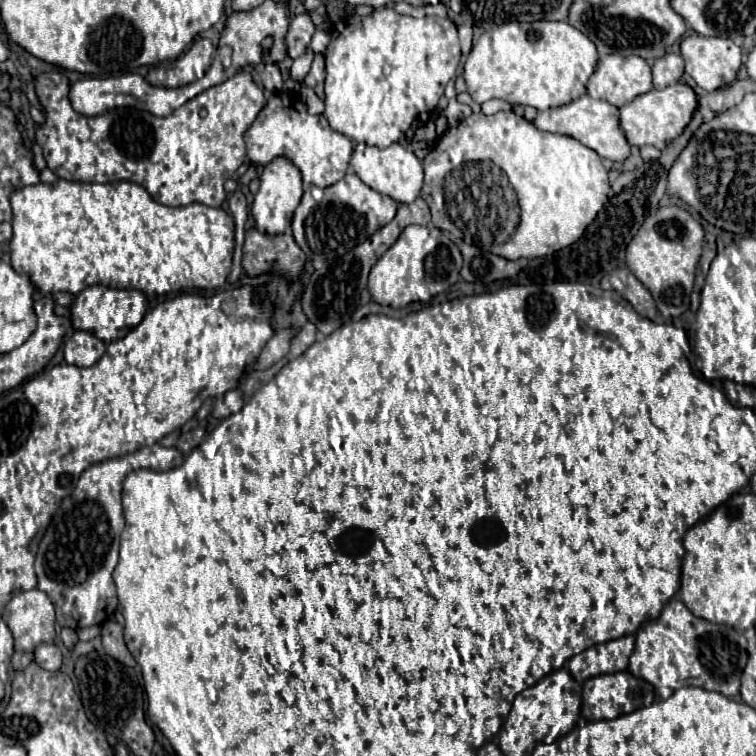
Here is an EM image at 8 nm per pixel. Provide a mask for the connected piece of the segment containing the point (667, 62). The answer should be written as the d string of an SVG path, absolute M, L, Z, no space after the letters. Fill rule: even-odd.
M667 53L653 63L653 87L665 89L679 83L683 75L683 59L677 53Z

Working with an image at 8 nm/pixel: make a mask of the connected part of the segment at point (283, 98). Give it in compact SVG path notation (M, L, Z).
M273 93L263 111L253 121L251 129L245 133L247 157L253 163L267 165L277 155L283 155L299 167L305 183L313 183L317 187L333 185L335 181L343 179L341 173L347 173L353 143L345 135L331 129L323 115L309 115L303 107L305 105L291 93Z

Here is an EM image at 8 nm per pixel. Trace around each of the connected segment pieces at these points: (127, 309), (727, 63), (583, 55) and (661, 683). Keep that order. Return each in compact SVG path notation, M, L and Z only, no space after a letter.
M91 285L75 297L71 315L73 315L75 329L89 331L103 343L111 343L115 339L123 339L123 335L127 335L127 331L131 331L131 327L137 327L143 321L143 315L147 313L147 309L149 309L149 303L147 303L147 295L143 291Z
M689 35L681 41L685 73L705 91L715 91L729 85L741 67L741 47L731 39Z
M511 21L477 39L465 61L463 79L475 103L503 99L543 111L581 97L597 59L595 45L567 21Z
M673 597L657 619L643 623L635 639L629 671L635 677L641 675L649 681L661 699L671 697L675 689L685 685L719 691L727 697L735 697L739 693L739 679L747 663L743 635L729 625L715 625L695 617L681 599Z

